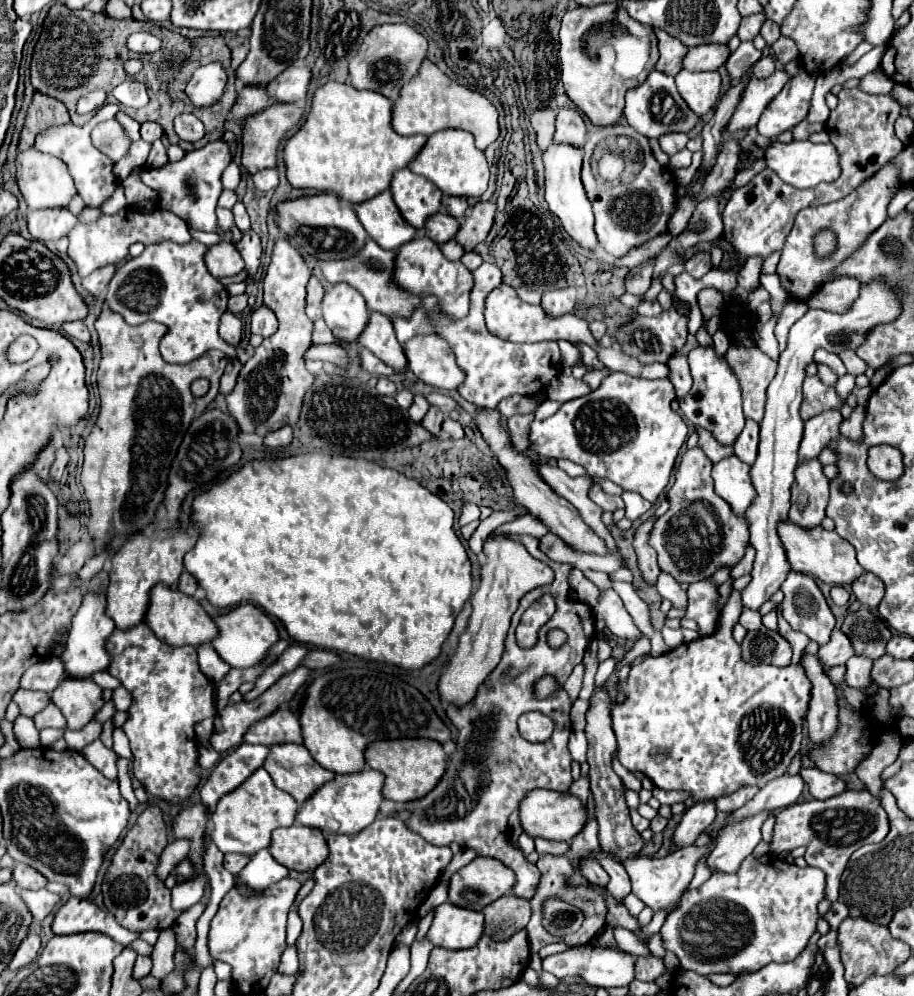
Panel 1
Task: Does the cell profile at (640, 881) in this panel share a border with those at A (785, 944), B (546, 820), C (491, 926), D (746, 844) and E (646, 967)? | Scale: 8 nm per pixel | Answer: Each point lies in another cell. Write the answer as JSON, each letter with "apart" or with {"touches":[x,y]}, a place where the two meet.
{"A":{"touches":[678,903]},"B":"apart","C":"apart","D":{"touches":[715,845]},"E":"apart"}

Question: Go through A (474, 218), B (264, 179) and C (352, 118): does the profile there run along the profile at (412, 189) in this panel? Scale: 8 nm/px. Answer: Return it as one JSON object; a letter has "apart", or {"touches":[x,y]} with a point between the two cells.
{"A":"apart","B":"apart","C":{"touches":[395,173]}}

